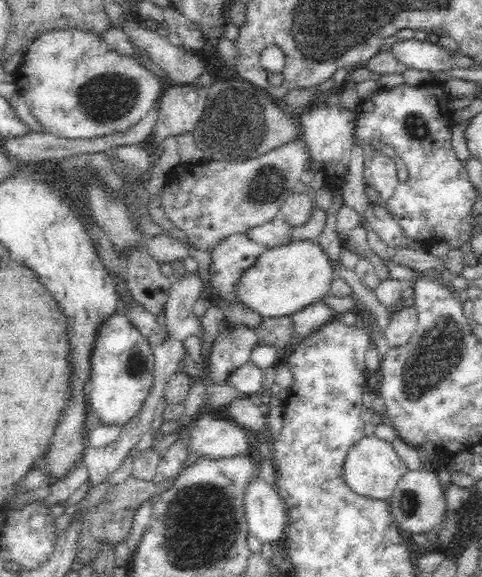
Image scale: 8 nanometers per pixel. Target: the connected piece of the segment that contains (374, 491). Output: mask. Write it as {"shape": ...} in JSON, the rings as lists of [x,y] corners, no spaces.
{"shape":[[[375,434],[362,437],[347,454],[343,471],[351,490],[371,499],[389,500],[397,483],[410,470],[405,461],[397,455],[391,442],[379,439]]]}

